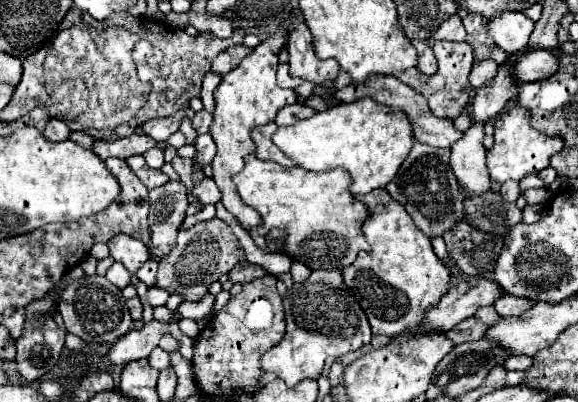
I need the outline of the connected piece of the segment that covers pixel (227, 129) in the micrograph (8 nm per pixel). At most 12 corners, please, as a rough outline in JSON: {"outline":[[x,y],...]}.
{"outline":[[285,29],[263,41],[215,89],[209,133],[221,203],[245,227],[261,217],[231,177],[255,153],[251,129],[297,93],[275,81]]}

